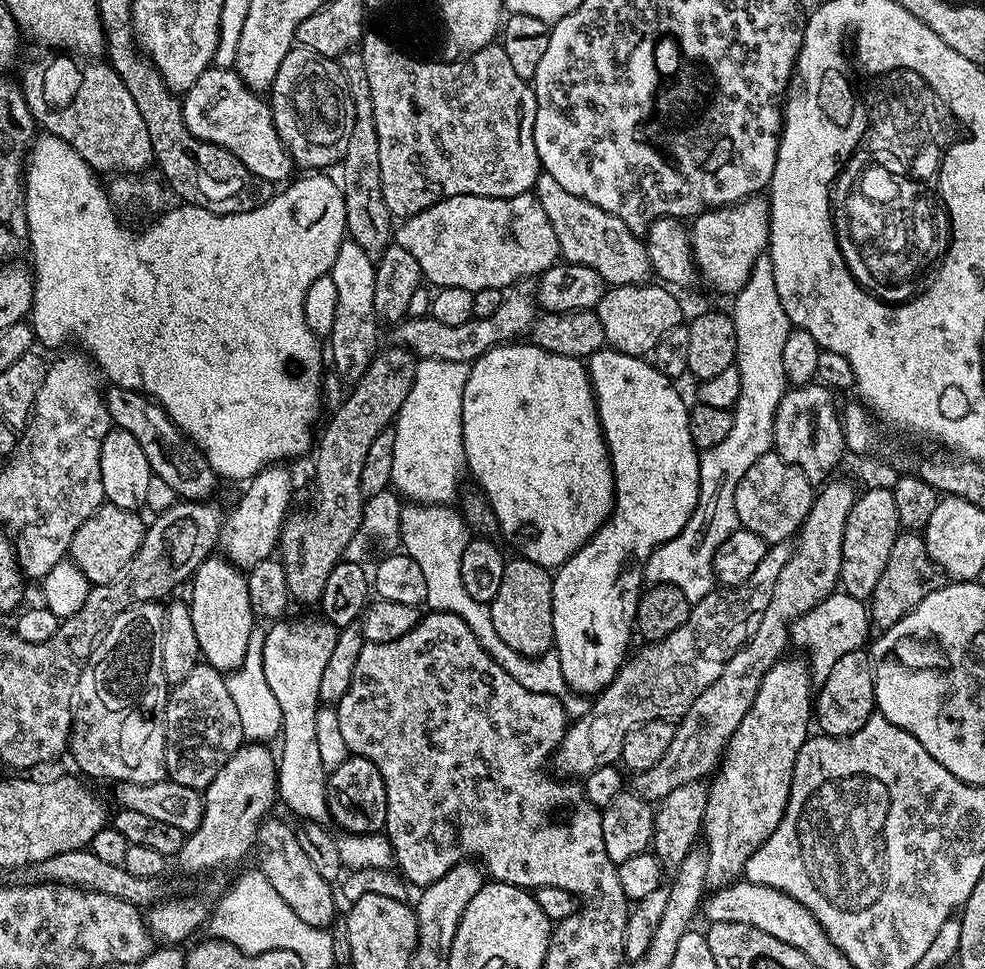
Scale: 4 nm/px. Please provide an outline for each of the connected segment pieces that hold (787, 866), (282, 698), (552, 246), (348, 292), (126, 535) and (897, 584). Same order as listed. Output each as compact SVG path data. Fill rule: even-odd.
M802 782L798 788L795 788L793 784L790 786L788 805L784 811L782 822L778 822L780 832L774 830L774 833L776 833L776 856L751 856L742 876L745 881L750 883L768 884L770 887L779 888L786 895L793 896L812 912L818 923L828 932L829 938L833 939L836 937L836 910L832 906L828 906L820 896L814 894L814 884L810 884L808 878L804 876L804 866L800 862L800 854L798 854L798 842L796 842L798 822L796 822L796 816L800 812L804 812L802 810L804 808L802 802L806 798L808 800L820 800L820 794L818 792L810 792L810 784L808 782ZM760 860L764 860L764 864L772 864L772 872L768 872L768 868L760 868ZM776 864L780 864L780 868L777 868Z
M323 618L317 620L288 620L277 619L267 629L264 637L264 669L266 682L278 698L278 706L284 715L282 725L282 741L280 752L278 748L278 796L284 804L300 816L301 821L313 820L315 824L327 825L328 802L330 803L330 789L326 783L326 769L322 766L322 758L318 755L318 734L316 733L316 711L322 706L320 698L320 683L322 673L326 671L326 661L330 659L330 650L334 650L334 642L338 629Z
M535 195L490 198L489 196L451 196L416 216L407 217L404 224L395 229L395 243L418 258L420 275L429 285L436 288L458 286L472 293L487 288L511 289L527 276L539 277L561 259L560 238L557 225L546 214Z
M346 238L342 242L342 246L338 250L338 258L334 258L334 262L332 263L332 270L330 275L334 278L334 286L338 289L338 310L334 314L334 326L332 327L330 333L330 341L332 340L332 352L330 348L330 364L336 367L336 372L340 375L340 380L344 384L348 384L347 386L355 386L362 379L362 377L366 374L366 370L372 367L374 363L374 357L377 355L376 352L376 324L378 325L378 317L376 314L376 307L374 306L374 282L376 281L376 264L374 263L373 257L368 256L364 250L362 250L362 246L358 246L352 241L351 238Z
M105 503L76 532L70 554L86 574L89 585L114 584L127 573L139 552L146 529L145 521L140 521L136 516L139 515L131 508L115 508Z
M901 531L890 550L882 578L878 578L878 586L874 586L874 594L870 598L871 623L880 630L894 626L938 587L936 576L938 569L924 549L923 535L919 531Z

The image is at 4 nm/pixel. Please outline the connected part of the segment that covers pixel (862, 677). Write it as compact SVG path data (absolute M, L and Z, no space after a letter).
M857 650L842 655L819 687L820 697L815 697L814 714L820 718L819 731L825 736L854 734L862 730L862 726L877 711L874 664L867 651Z

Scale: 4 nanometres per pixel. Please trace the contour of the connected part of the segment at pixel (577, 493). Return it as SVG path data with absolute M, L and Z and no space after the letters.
M520 342L492 347L488 352L483 352L477 360L471 361L466 390L462 394L460 415L464 423L464 460L466 468L480 479L479 491L492 508L499 531L504 531L505 538L520 551L517 553L523 559L534 562L538 566L555 570L566 563L587 540L591 540L594 533L608 521L616 502L616 479L612 477L612 457L608 453L608 443L604 440L592 377L589 375L585 361L547 352L539 343L518 343Z

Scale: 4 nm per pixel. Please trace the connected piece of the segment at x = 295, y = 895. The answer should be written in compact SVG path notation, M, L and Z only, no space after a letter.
M269 819L262 828L262 840L264 836L265 846L272 848L264 856L262 875L268 879L270 886L274 886L274 890L278 890L278 894L282 894L290 910L294 910L294 914L298 914L302 922L315 928L331 929L336 920L334 919L336 900L338 901L333 885L326 878L322 878L322 874L314 870L310 858L302 854L302 846L298 846L295 831L291 827L288 829L286 825L279 824L276 820L271 820Z

